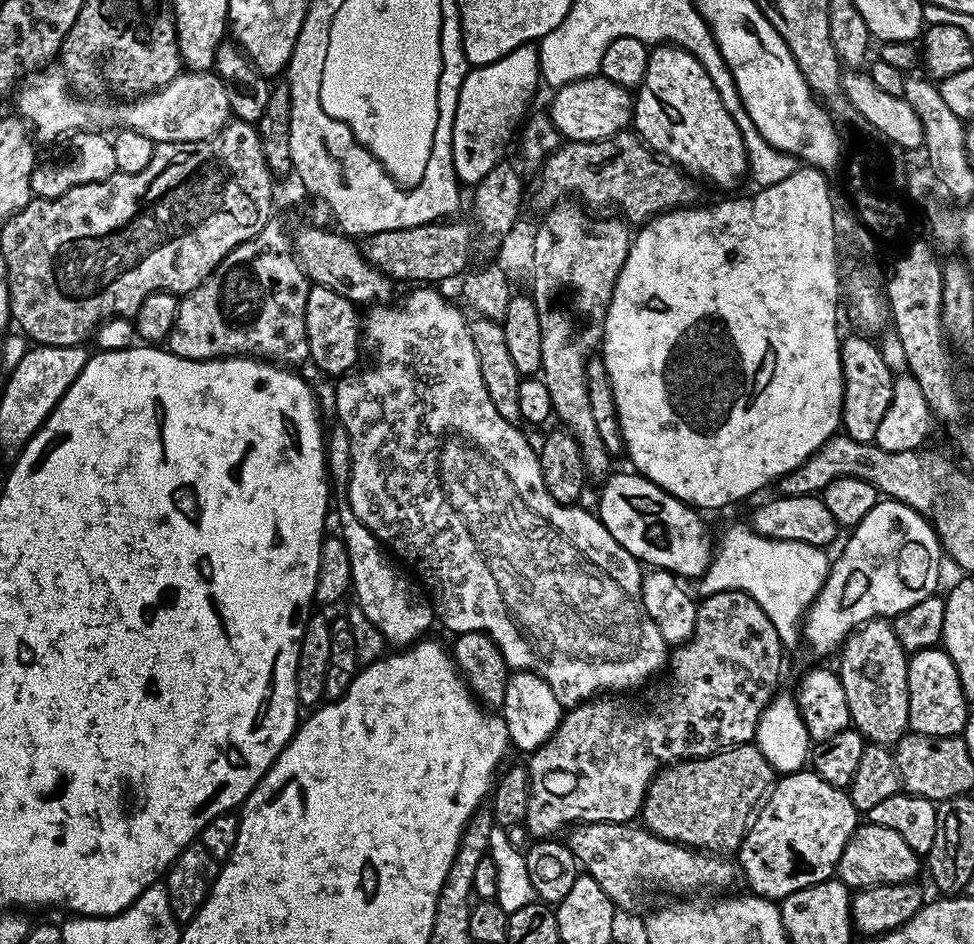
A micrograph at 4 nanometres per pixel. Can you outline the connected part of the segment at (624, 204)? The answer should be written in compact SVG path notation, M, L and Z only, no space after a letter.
M632 130L615 132L605 140L561 143L555 152L549 154L538 175L540 196L547 202L563 201L567 192L573 192L589 204L589 209L617 208L624 212L620 214L632 226L646 224L661 212L686 208L693 203L693 181L689 173L663 155L653 152Z

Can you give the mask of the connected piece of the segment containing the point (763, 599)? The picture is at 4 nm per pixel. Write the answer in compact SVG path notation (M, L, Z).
M751 527L732 528L721 540L712 557L712 563L698 580L701 597L719 592L745 592L774 622L781 645L801 643L802 621L808 607L816 601L830 567L829 553L793 540L772 540L760 536Z

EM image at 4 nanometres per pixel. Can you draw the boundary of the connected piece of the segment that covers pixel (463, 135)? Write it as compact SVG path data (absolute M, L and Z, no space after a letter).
M523 44L510 54L498 58L489 64L475 65L466 75L458 94L458 106L452 123L452 165L456 171L456 179L461 185L474 186L494 170L494 166L505 159L504 147L508 139L513 139L518 125L525 119L529 111L528 103L536 92L536 87L541 87L540 54L532 44Z

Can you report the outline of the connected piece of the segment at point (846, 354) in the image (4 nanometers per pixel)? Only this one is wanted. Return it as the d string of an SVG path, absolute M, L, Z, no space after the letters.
M845 335L840 341L840 361L842 362L842 378L844 393L842 394L842 410L840 426L843 435L854 438L854 442L873 443L878 434L878 425L890 406L890 398L894 394L894 371L888 365L886 357L872 340L864 336Z

